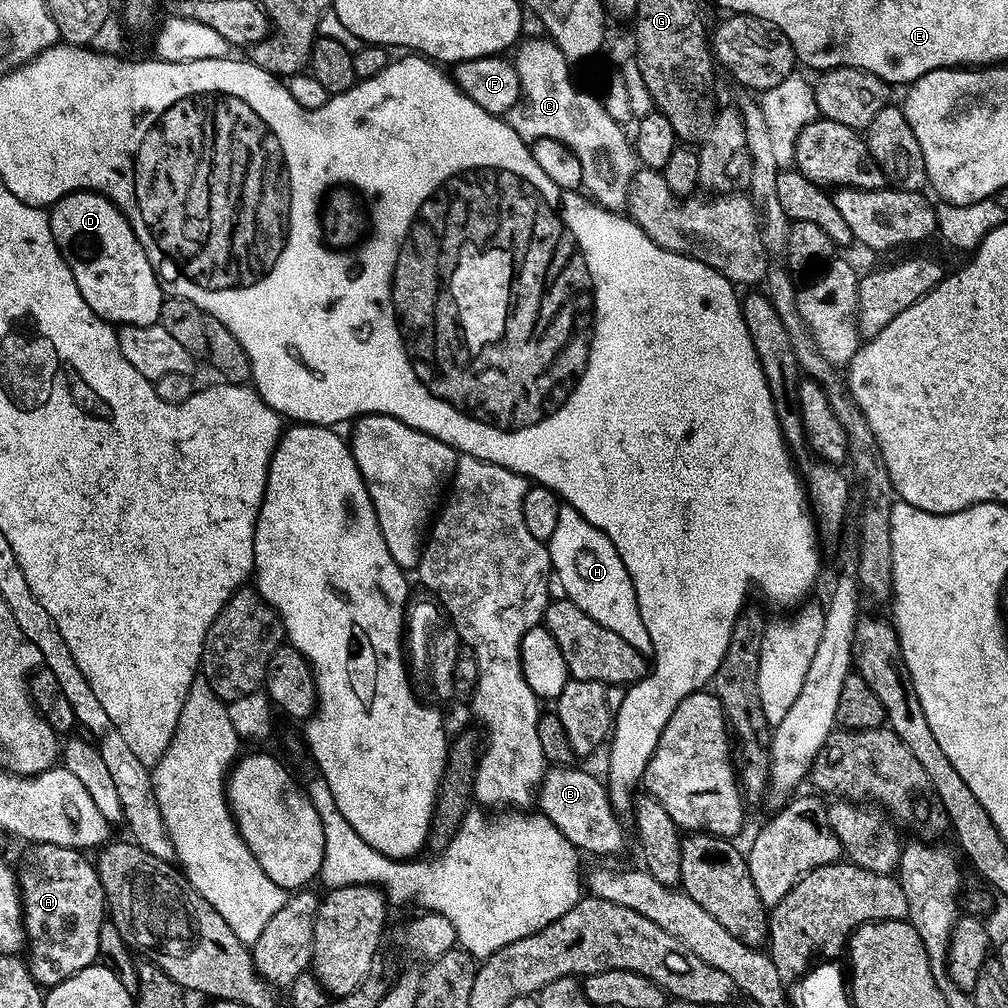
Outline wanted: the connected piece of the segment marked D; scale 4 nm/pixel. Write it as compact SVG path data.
M73 192L50 212L54 242L86 298L86 306L113 326L159 324L166 293L130 222L99 192Z

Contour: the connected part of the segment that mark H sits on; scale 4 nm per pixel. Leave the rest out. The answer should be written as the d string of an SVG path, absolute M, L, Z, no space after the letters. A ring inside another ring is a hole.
M564 506L560 509L558 530L554 530L554 538L547 541L547 545L548 553L552 555L554 574L566 586L568 599L590 614L594 622L606 626L606 630L614 630L618 638L630 642L634 650L651 653L650 634L646 634L646 626L638 610L632 579L608 535L590 526L578 510Z

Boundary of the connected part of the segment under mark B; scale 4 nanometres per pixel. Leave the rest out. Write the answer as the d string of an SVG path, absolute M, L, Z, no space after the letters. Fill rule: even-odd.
M556 766L545 773L544 789L540 794L541 813L558 826L579 851L586 850L598 856L620 853L626 846L626 836L608 796L609 789L602 780L574 769Z

